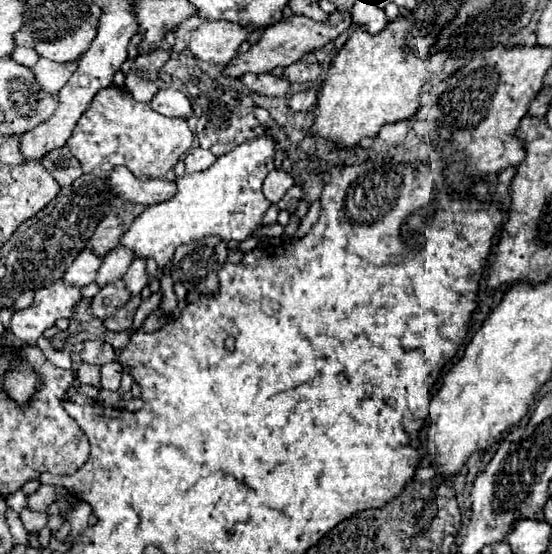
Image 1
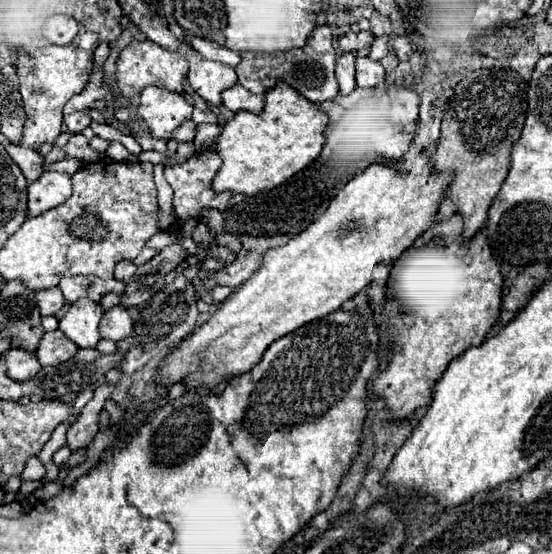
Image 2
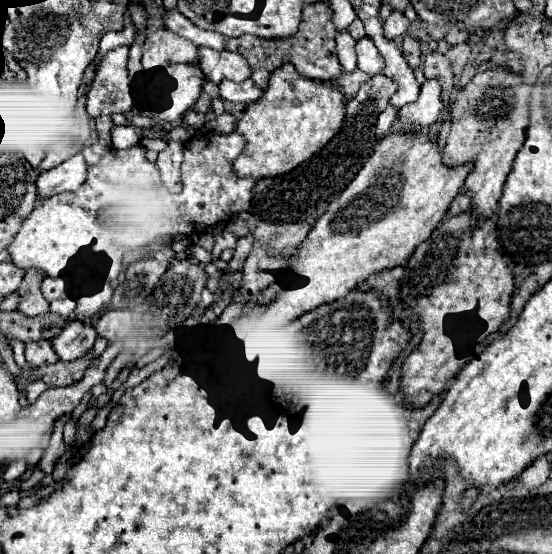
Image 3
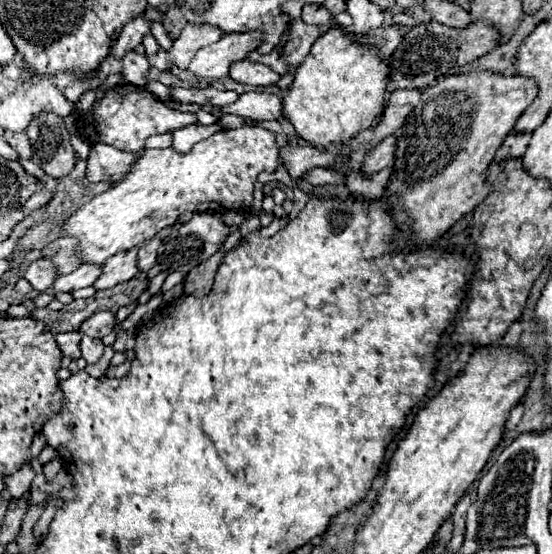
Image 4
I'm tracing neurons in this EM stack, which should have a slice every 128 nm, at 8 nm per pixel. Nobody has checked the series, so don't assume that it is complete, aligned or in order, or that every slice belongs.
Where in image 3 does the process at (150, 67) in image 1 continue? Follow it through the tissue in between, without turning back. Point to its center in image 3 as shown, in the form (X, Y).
(111, 95)

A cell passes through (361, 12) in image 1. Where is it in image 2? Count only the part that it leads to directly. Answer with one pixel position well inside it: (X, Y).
(370, 74)

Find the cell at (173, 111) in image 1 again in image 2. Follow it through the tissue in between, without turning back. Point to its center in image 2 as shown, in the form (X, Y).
(237, 98)

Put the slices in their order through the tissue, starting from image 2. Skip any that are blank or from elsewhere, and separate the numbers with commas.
2, 3, 4, 1

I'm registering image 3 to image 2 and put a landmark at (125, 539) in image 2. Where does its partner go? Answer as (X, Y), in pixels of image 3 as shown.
(129, 529)

